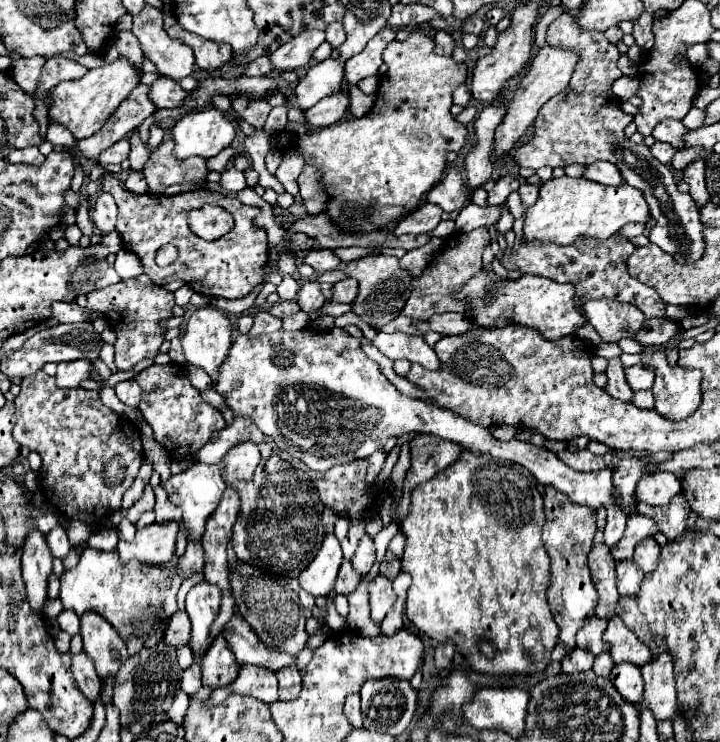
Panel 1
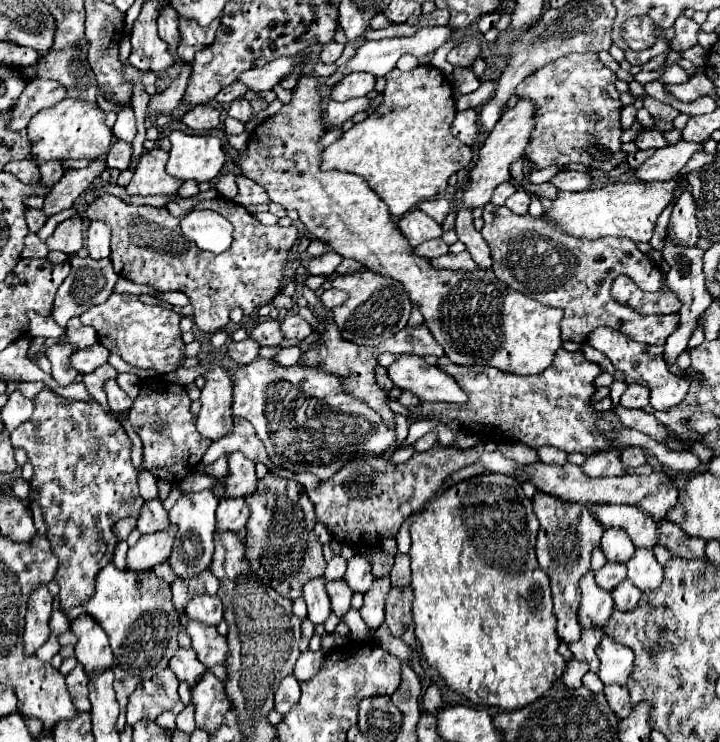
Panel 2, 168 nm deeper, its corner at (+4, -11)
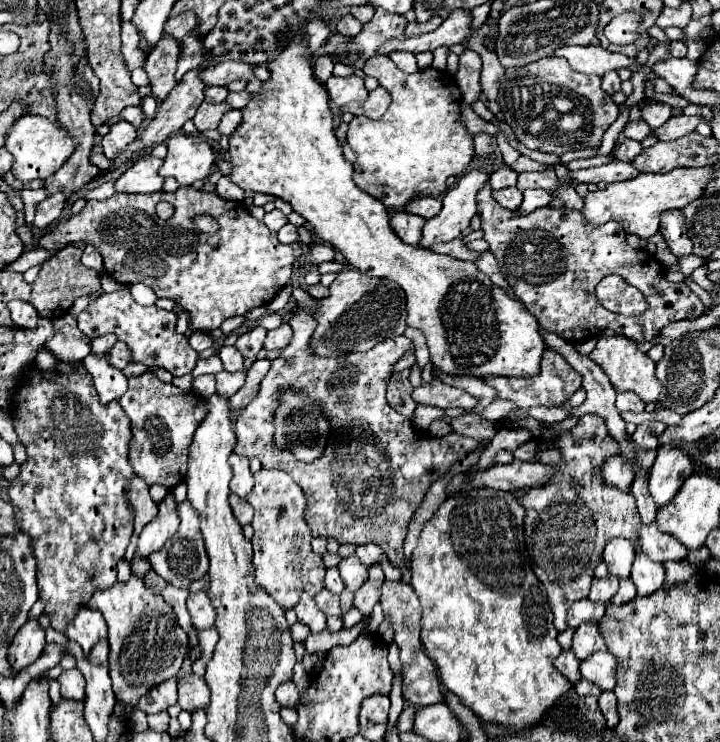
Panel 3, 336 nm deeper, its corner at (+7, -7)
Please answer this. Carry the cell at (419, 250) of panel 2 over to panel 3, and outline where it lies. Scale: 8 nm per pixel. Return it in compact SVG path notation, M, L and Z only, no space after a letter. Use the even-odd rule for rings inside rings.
M461 238L451 240L451 242L447 242L447 244L437 244L433 250L435 250L437 254L447 254L447 256L451 256L451 258L465 260L465 262L475 262L477 256L479 256L477 252L469 250Z

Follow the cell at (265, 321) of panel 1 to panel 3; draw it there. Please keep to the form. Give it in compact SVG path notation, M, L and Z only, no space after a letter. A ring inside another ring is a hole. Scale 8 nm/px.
M223 346L219 350L219 358L227 372L239 372L243 368L243 356L235 346Z

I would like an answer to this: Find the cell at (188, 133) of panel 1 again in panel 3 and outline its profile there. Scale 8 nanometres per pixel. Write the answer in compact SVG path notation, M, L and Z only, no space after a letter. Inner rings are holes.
M173 134L167 140L167 148L167 158L159 168L163 178L173 176L179 184L193 184L195 180L205 180L211 174L215 154L203 136Z

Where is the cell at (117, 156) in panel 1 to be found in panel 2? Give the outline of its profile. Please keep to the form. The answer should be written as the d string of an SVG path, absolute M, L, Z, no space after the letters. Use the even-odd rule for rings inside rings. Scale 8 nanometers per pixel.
M116 140L106 154L106 164L108 164L108 168L126 170L126 168L130 168L130 156L132 156L132 146L128 142Z

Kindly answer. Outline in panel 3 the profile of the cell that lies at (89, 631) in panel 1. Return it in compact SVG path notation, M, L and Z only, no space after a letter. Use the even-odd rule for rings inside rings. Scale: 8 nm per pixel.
M81 606L77 616L67 624L65 636L73 642L77 642L85 654L91 652L91 648L107 638L107 624L97 610L89 610L87 606Z

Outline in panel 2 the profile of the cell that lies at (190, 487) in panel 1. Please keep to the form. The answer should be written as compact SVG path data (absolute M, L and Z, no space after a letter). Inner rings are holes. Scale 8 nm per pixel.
M202 490L202 492L192 492L192 494L182 494L172 510L168 512L170 522L178 526L178 534L174 540L174 550L168 562L172 564L174 572L180 578L190 578L194 574L200 574L202 570L210 568L212 562L212 552L214 552L214 512L218 506L218 498L214 496L212 490Z

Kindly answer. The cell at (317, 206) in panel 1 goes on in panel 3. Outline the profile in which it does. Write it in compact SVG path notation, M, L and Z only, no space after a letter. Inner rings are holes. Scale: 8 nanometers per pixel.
M299 34L299 36L293 36L289 40L289 44L281 50L281 54L269 62L269 72L271 72L271 78L267 82L263 82L261 86L261 94L255 94L249 104L243 108L243 122L239 124L239 128L231 134L229 138L229 156L231 156L231 174L229 174L229 180L233 184L237 184L239 188L243 190L251 190L251 192L263 192L263 194L271 194L275 198L283 198L285 202L289 202L293 206L293 210L297 214L301 214L311 226L313 226L313 232L317 234L317 238L321 238L323 242L329 242L335 250L339 250L345 260L357 268L359 272L367 274L367 276L375 276L375 278L389 278L389 280L395 280L407 294L407 324L411 328L417 328L425 334L427 338L427 346L429 346L429 354L431 354L431 362L437 370L441 370L443 374L453 374L453 376L477 376L477 378L485 378L485 376L533 376L539 372L539 362L541 362L541 354L545 350L545 342L539 334L539 328L537 328L537 320L533 318L533 314L529 314L521 302L515 302L513 298L507 296L505 290L497 288L489 276L485 276L483 272L477 270L477 266L473 262L461 262L461 260L455 260L451 256L443 256L443 254L435 254L435 252L429 252L429 250L423 250L419 246L409 246L405 244L403 240L397 238L397 234L393 234L391 226L389 226L389 214L387 214L387 208L373 196L365 194L361 188L357 188L357 184L353 182L353 164L349 164L345 158L343 158L343 148L339 144L339 140L335 138L335 128L333 128L333 114L329 110L329 96L325 92L325 88L313 78L313 54L309 52L307 48L307 36Z

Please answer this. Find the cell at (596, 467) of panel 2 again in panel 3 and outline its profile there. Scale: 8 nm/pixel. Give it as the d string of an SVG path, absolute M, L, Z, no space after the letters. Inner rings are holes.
M613 456L605 460L603 464L603 480L609 486L615 486L619 490L631 490L633 484L633 464L625 460L625 456Z

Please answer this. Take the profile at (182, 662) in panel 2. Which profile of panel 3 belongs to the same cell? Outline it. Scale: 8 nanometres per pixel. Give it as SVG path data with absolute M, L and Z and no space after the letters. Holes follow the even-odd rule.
M191 674L179 682L179 706L187 712L195 712L197 708L209 706L209 686L199 676Z

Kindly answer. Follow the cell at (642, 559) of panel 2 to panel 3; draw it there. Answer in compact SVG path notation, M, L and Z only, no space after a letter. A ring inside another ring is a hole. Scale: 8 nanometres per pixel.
M637 552L633 570L631 570L631 580L633 580L639 596L649 596L661 588L661 584L665 580L665 568L663 568L663 564L649 560L649 556L645 556L643 552Z

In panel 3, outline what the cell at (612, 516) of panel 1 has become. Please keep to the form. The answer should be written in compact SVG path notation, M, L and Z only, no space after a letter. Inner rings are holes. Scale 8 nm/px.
M627 538L609 540L609 544L605 546L605 552L603 552L603 560L609 568L609 574L613 574L617 578L629 578L633 558L635 558L635 542L627 540Z

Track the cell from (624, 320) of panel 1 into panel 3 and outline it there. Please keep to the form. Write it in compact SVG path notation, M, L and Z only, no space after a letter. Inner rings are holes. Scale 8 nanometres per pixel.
M601 336L597 340L595 350L589 354L589 358L603 368L603 372L609 376L611 386L615 390L629 390L635 392L643 402L657 402L661 392L661 382L655 378L655 362L639 352L635 344L625 336Z

